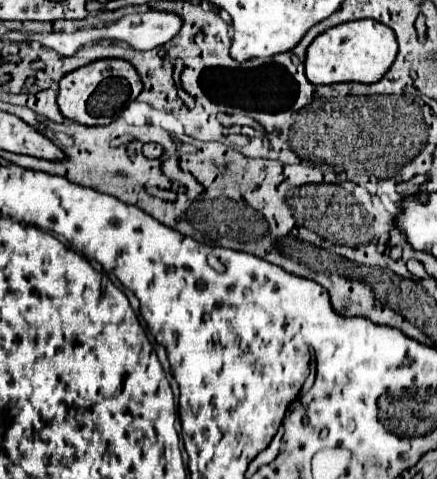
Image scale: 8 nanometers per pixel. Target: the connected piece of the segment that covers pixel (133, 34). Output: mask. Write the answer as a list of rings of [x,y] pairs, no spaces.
[[[147,11],[141,15],[127,15],[107,27],[105,39],[123,41],[137,51],[149,51],[171,41],[181,29],[183,21],[175,13]]]

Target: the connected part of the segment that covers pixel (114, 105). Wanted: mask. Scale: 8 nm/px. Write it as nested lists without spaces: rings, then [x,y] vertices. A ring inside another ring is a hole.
[[[101,59],[97,63],[89,63],[77,71],[71,71],[61,79],[57,105],[65,119],[73,119],[75,123],[87,127],[101,127],[115,121],[121,115],[123,107],[137,99],[141,87],[141,79],[131,63],[123,59]]]

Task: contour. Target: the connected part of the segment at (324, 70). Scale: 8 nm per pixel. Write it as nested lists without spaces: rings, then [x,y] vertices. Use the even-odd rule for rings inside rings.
[[[359,19],[341,23],[337,27],[321,33],[309,47],[305,59],[305,75],[313,85],[333,85],[333,83],[377,83],[391,69],[397,55],[395,33],[373,19]]]

